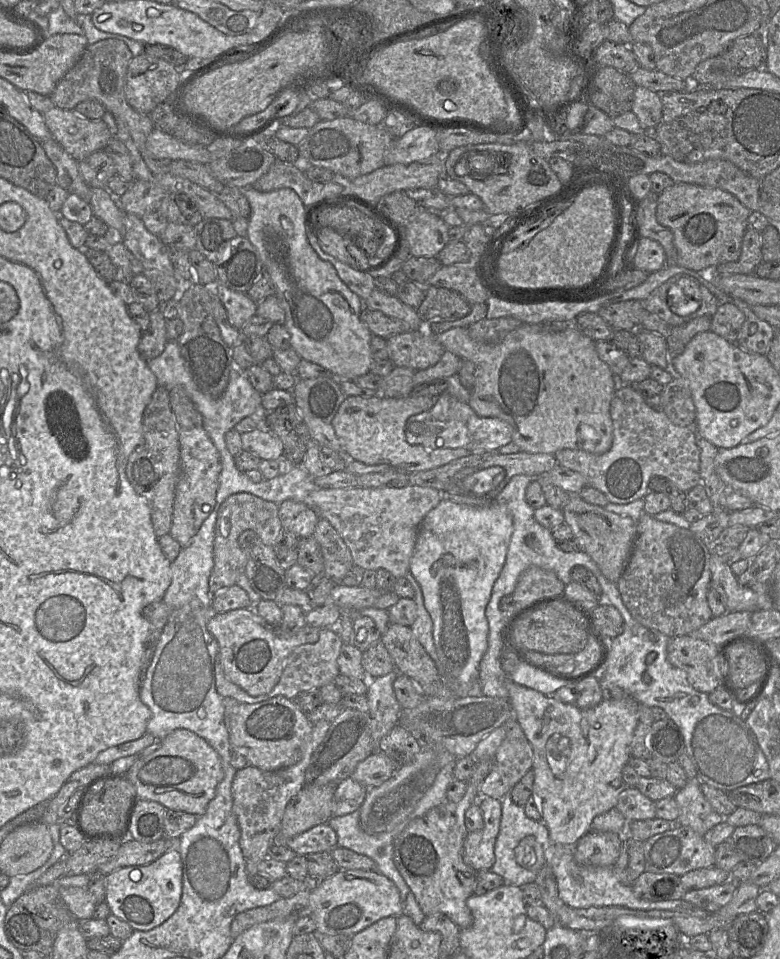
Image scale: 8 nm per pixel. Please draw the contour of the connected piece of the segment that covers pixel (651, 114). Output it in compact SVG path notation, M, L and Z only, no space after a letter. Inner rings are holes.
M636 86L631 111L639 119L644 132L652 132L662 118L661 94Z

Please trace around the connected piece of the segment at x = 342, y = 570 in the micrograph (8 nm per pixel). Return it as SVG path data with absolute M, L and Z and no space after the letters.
M319 518L313 536L322 551L324 575L335 584L342 583L354 567L350 549L325 518Z

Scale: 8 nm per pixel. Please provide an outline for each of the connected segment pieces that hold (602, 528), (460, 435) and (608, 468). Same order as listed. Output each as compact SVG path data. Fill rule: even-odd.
M569 493L570 498L561 510L565 523L570 526L574 538L583 545L584 551L598 565L602 574L611 582L617 583L622 575L637 534L636 521L628 516L609 512L594 504L584 501L579 493Z
M450 392L441 394L433 408L426 411L427 415L433 415L430 419L443 421L446 424L446 428L434 440L437 448L465 448L471 454L489 455L512 442L512 427L509 423L499 418L477 415L468 403L458 400Z
M630 385L615 391L610 404L613 443L604 454L578 449L558 450L554 455L559 465L581 473L586 486L602 492L610 503L628 504L643 499L653 478L666 478L683 492L701 483L700 449L693 426L674 424L664 411L648 406L646 398Z

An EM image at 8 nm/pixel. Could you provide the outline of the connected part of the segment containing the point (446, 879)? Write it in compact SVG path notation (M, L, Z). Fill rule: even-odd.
M494 759L477 761L473 774L466 782L467 790L463 798L456 803L447 802L428 811L422 817L412 820L394 840L394 863L404 881L415 896L425 916L443 913L461 929L470 927L473 916L466 901L474 894L477 871L468 866L463 860L463 844L469 833L465 826L466 811L478 800L479 786L492 771Z

